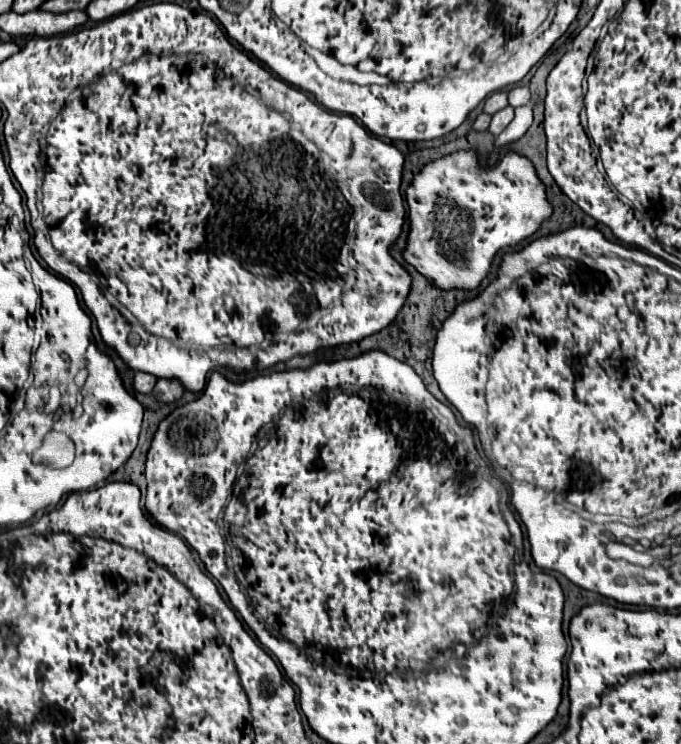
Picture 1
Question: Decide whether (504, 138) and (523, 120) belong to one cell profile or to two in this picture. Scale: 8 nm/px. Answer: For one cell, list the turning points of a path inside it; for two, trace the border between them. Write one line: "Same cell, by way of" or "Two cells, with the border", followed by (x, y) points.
Same cell, by way of (514, 131)

